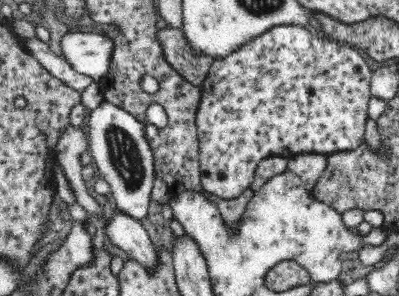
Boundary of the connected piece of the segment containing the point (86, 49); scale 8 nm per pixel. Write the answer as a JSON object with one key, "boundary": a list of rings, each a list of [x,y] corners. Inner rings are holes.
{"boundary":[[[69,32],[61,39],[61,52],[67,63],[97,83],[108,72],[113,49],[113,40],[101,33]]]}

